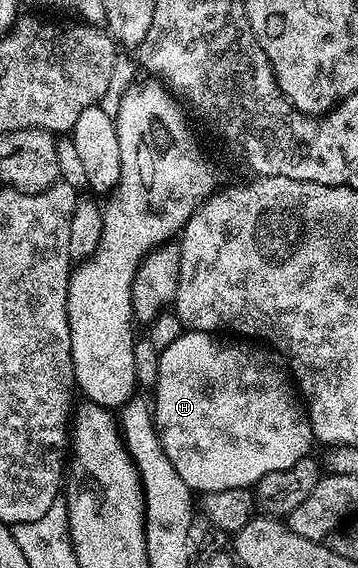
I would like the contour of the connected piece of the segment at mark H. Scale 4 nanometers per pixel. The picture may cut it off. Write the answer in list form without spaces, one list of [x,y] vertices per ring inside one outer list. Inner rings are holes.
[[[183,332],[166,350],[159,352],[159,377],[152,388],[152,416],[162,450],[168,459],[172,459],[176,475],[184,479],[190,490],[202,495],[226,488],[257,486],[264,475],[284,471],[307,456],[311,452],[310,444],[316,441],[314,428],[292,384],[291,374],[283,366],[282,370],[265,353],[267,350],[257,344],[230,339],[234,341],[221,345],[218,339],[209,333]]]

